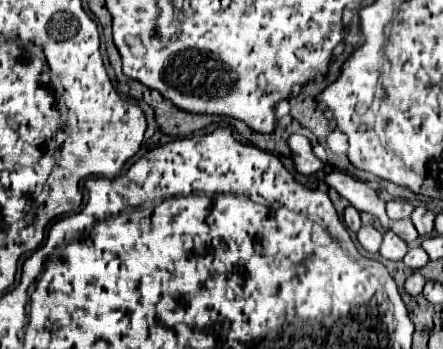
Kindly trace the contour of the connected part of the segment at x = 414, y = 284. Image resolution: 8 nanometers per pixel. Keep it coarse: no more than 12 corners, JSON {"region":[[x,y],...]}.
{"region":[[411,274],[405,282],[409,296],[419,296],[425,286],[421,274]]}

